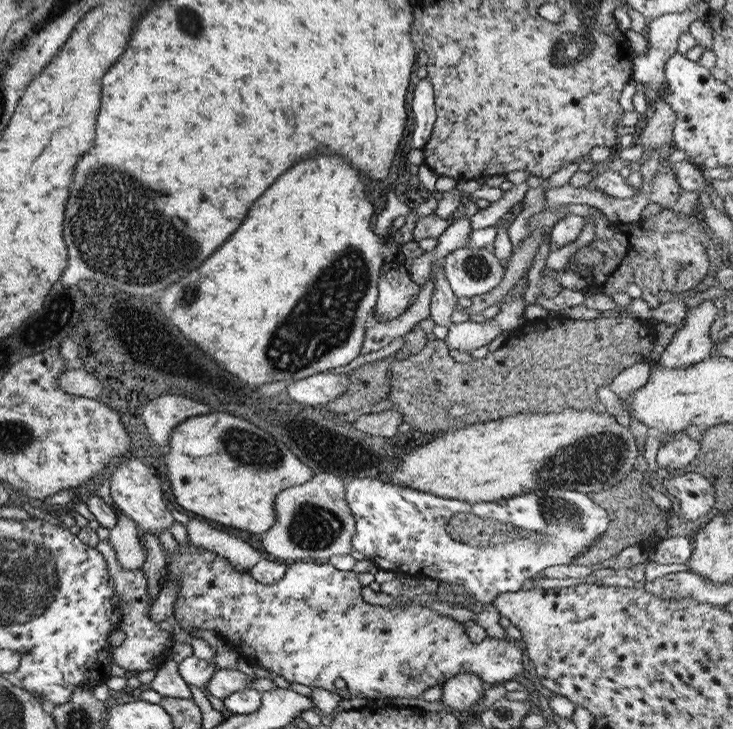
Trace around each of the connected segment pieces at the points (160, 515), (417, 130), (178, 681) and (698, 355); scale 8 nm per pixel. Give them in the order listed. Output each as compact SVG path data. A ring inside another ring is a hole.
M132 455L120 458L111 468L114 468L110 478L109 492L114 505L124 511L142 531L154 533L156 531L172 531L174 517L163 502L160 480L153 475L142 461Z
M426 79L416 84L412 100L412 118L414 118L414 132L412 132L412 148L423 150L430 140L434 123L436 122L434 88Z
M170 656L165 657L160 662L160 665L157 666L157 673L153 680L146 685L146 688L156 690L158 694L162 694L164 697L170 696L193 700L192 690L190 690L189 685L180 677L177 664Z
M712 300L704 301L692 309L661 354L658 363L668 368L688 368L706 360L711 354L710 329L717 318L716 313Z

